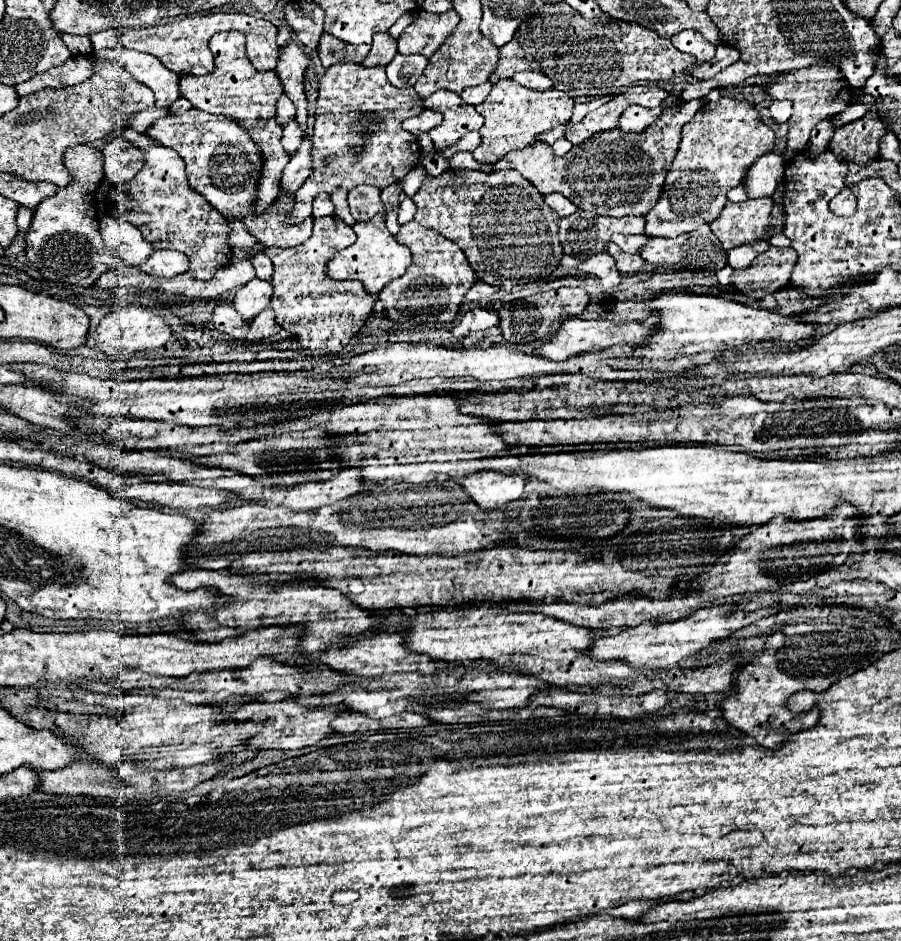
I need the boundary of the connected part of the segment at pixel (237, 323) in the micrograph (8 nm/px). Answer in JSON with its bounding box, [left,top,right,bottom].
[212,304,250,338]

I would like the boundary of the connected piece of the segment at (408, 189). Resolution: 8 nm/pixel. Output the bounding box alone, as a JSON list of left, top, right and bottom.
[402,166,428,196]

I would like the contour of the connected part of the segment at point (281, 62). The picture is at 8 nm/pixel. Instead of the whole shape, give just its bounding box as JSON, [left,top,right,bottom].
[276,42,310,132]

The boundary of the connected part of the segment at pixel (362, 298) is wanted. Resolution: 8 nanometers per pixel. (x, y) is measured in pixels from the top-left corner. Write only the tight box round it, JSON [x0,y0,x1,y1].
[268,216,374,356]

